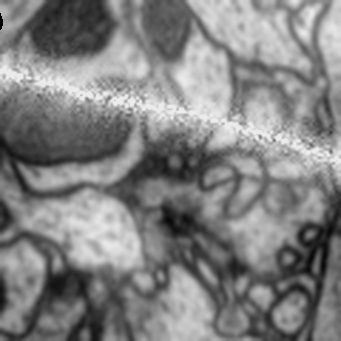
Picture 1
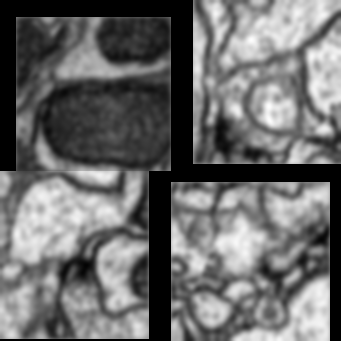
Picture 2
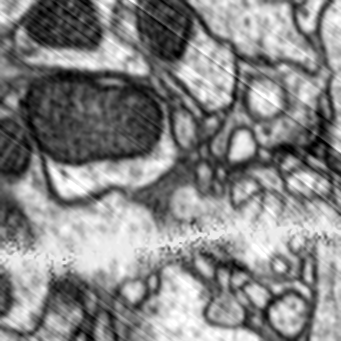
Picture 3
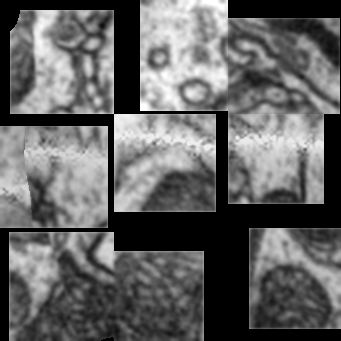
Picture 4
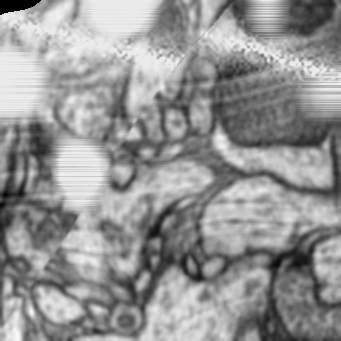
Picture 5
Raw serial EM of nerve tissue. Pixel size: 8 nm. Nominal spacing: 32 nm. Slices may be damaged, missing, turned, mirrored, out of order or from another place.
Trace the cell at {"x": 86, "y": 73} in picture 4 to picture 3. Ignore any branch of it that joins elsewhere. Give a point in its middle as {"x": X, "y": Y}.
{"x": 203, "y": 266}

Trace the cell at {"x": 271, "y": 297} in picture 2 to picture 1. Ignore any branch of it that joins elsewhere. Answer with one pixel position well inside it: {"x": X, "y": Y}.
{"x": 230, "y": 321}

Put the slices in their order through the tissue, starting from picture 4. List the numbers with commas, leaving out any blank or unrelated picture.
4, 5, 2, 1, 3

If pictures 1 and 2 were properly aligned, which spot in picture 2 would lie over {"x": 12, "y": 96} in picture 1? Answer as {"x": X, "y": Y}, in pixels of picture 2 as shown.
{"x": 166, "y": 95}

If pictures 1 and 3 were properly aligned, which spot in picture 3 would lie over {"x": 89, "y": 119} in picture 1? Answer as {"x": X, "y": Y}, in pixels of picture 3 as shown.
{"x": 119, "y": 116}

